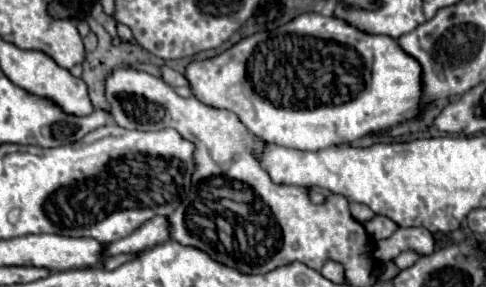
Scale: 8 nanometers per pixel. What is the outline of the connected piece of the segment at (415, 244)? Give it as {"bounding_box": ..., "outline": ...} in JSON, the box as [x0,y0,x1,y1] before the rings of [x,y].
{"bounding_box":[374,228,436,262],"outline":[[[398,228],[390,238],[380,240],[374,248],[374,258],[380,262],[390,262],[396,254],[404,250],[414,250],[420,256],[434,252],[436,240],[426,228]]]}

